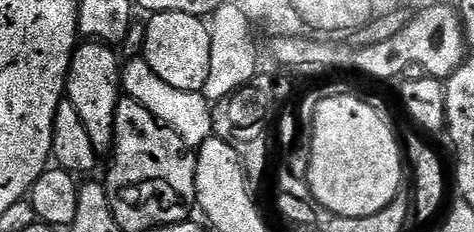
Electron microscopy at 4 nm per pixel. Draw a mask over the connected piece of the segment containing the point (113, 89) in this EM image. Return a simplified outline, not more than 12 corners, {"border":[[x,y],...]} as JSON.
{"border":[[104,42],[74,47],[65,97],[92,148],[109,151],[120,61]]}

